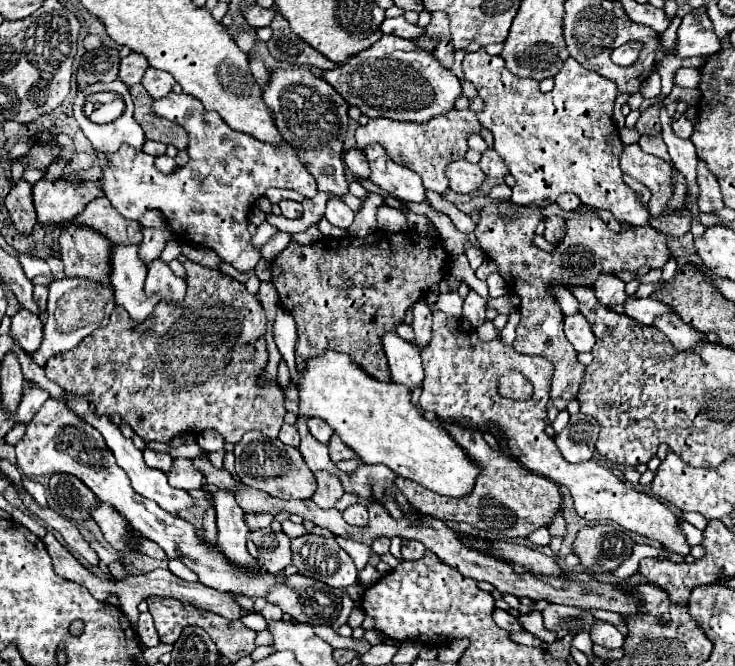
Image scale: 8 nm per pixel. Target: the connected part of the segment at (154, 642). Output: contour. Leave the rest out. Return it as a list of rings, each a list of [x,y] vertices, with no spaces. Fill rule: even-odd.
[[[148,612],[140,614],[138,634],[140,634],[140,638],[142,638],[142,642],[146,646],[158,646],[160,644],[160,636],[156,634],[156,628],[154,628],[154,622],[152,622],[152,614],[148,614]]]

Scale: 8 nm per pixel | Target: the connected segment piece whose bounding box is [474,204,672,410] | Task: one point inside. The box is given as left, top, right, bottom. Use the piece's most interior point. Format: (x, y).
(588, 249)

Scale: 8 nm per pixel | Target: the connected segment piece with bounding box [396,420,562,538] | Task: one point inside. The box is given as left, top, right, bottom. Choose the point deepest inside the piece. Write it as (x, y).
(508, 500)

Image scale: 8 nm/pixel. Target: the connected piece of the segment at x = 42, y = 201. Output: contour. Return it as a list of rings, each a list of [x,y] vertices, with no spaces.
[[[38,180],[32,186],[34,208],[40,224],[66,224],[98,196],[102,196],[102,190],[92,182],[74,184],[68,180]]]

